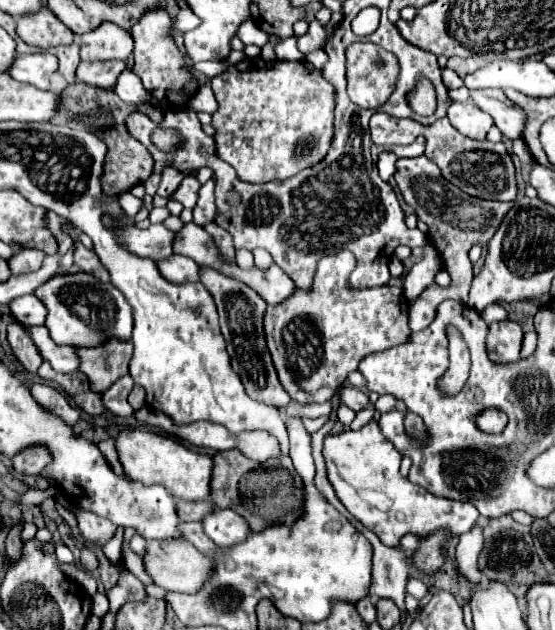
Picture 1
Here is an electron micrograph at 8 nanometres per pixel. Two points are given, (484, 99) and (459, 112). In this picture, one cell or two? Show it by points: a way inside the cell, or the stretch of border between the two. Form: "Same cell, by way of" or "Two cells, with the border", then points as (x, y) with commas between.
Two cells, with the border (470, 100), (479, 109), (481, 109), (481, 111), (488, 113), (493, 118), (494, 124)

